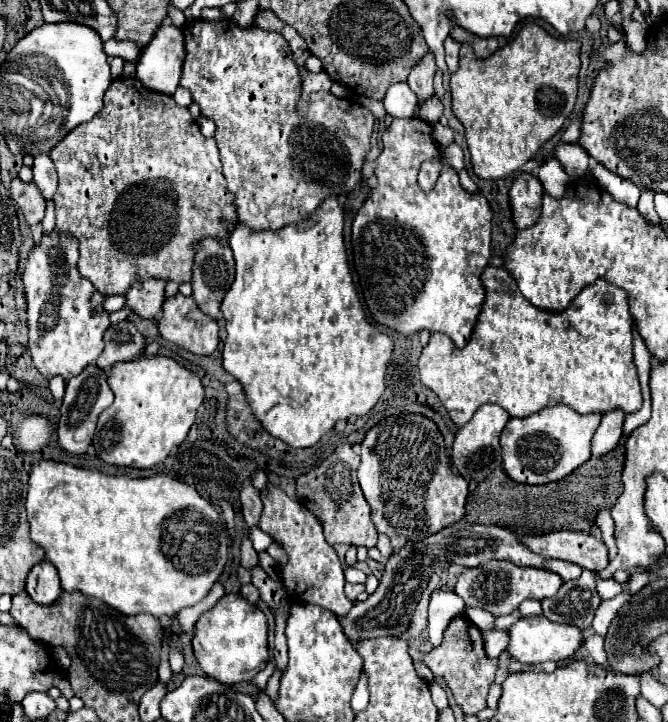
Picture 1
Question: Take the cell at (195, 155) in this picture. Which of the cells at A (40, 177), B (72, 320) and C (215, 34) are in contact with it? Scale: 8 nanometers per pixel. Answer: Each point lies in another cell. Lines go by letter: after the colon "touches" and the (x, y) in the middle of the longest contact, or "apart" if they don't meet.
A: touches (56, 174)
B: touches (77, 261)
C: touches (225, 179)

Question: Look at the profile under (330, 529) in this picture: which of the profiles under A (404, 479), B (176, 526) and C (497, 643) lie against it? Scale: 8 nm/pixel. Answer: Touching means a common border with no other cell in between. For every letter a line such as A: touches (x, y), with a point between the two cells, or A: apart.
A: touches (363, 495)
B: apart
C: apart

